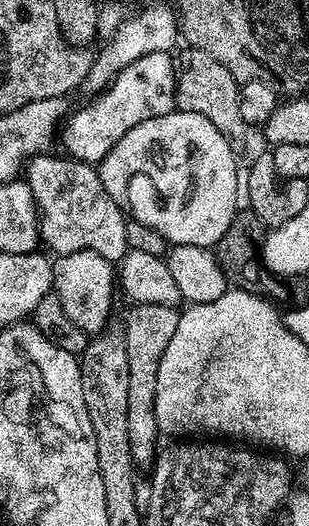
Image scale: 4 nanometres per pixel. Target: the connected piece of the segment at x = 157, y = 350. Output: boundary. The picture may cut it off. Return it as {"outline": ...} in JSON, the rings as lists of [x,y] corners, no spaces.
{"outline":[[[134,304],[124,323],[124,346],[128,350],[128,446],[132,446],[135,465],[153,465],[160,451],[160,433],[156,426],[156,374],[160,370],[160,358],[176,334],[177,307],[155,304]]]}

